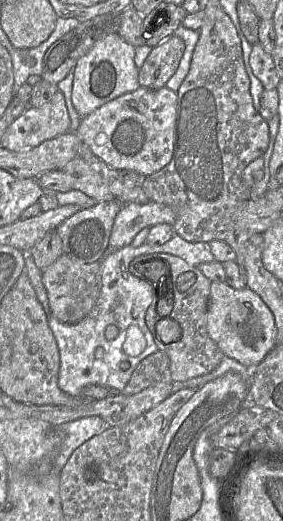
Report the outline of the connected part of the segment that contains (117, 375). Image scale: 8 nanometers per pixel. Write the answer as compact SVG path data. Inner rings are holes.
M178 234L162 245L143 244L133 247L131 244L112 251L101 260L101 291L95 306L89 315L71 325L61 322L50 312L46 288L43 284L43 270L38 269L30 260L27 262L27 273L37 298L45 313L49 315L49 327L57 342L60 355L60 369L58 376L59 388L75 397L82 397L84 387L97 385L116 391L122 391L128 384L139 363L147 356L159 351L155 340L146 325L146 311L153 301L153 287L131 272L131 262L139 256L153 253L167 253L183 259L191 266L198 267L202 263L215 260L209 243L193 243L186 241ZM135 325L139 327L146 338L146 348L138 356L129 356L123 350L127 329Z

